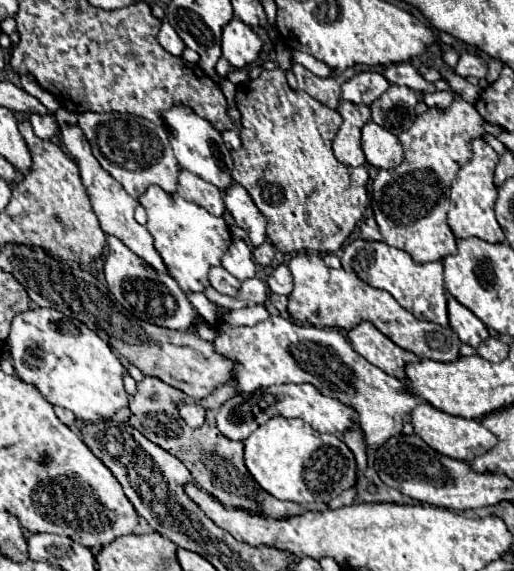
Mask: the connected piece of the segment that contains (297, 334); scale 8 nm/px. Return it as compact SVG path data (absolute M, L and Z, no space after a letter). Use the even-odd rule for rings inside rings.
M271 315L267 321L257 323L253 327L231 327L227 323L221 323L217 327L217 337L213 341L213 347L215 347L215 353L234 362L233 371L235 371L235 379L239 381L241 393L253 393L255 389L281 385L281 383L311 383L321 393L347 403L359 415L359 425L361 425L367 445L383 445L391 437L401 435L401 427L407 415L419 403L417 397L405 391L405 385L399 383L397 377L387 375L379 367L371 365L365 357L355 353L351 343L337 329L317 329L313 325L301 327L289 319L283 319L281 315Z

